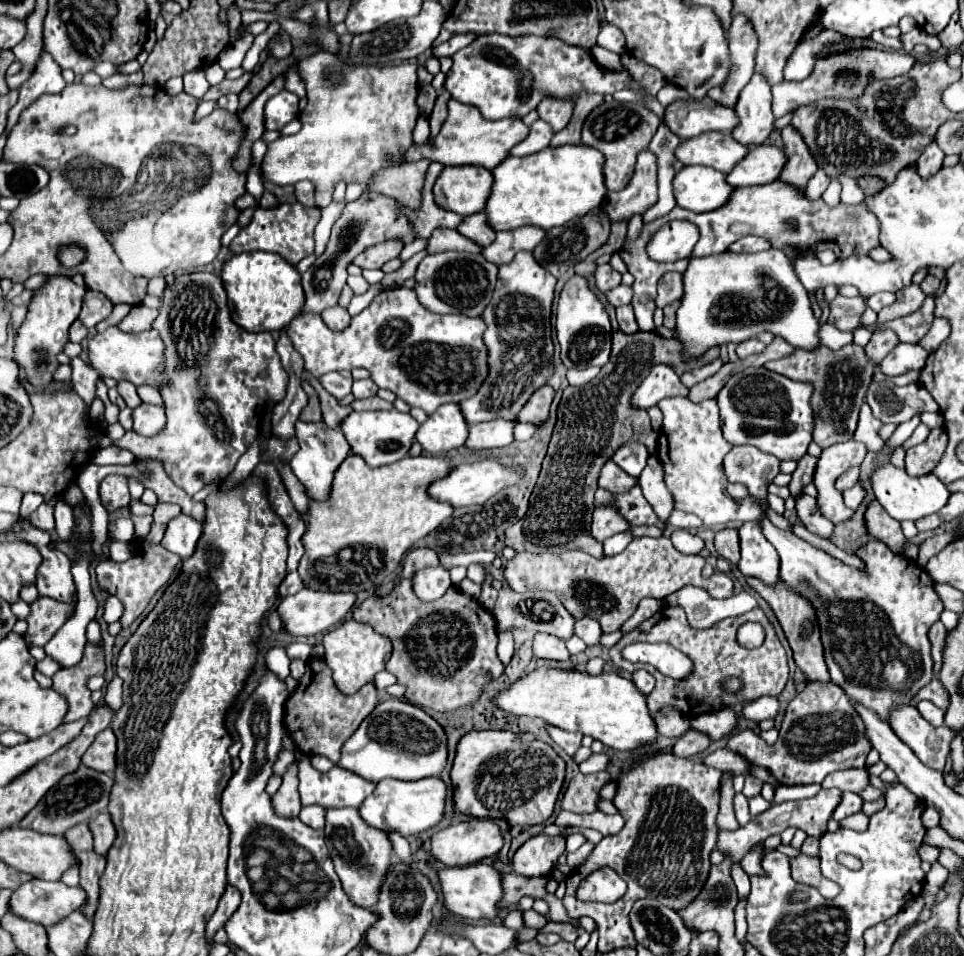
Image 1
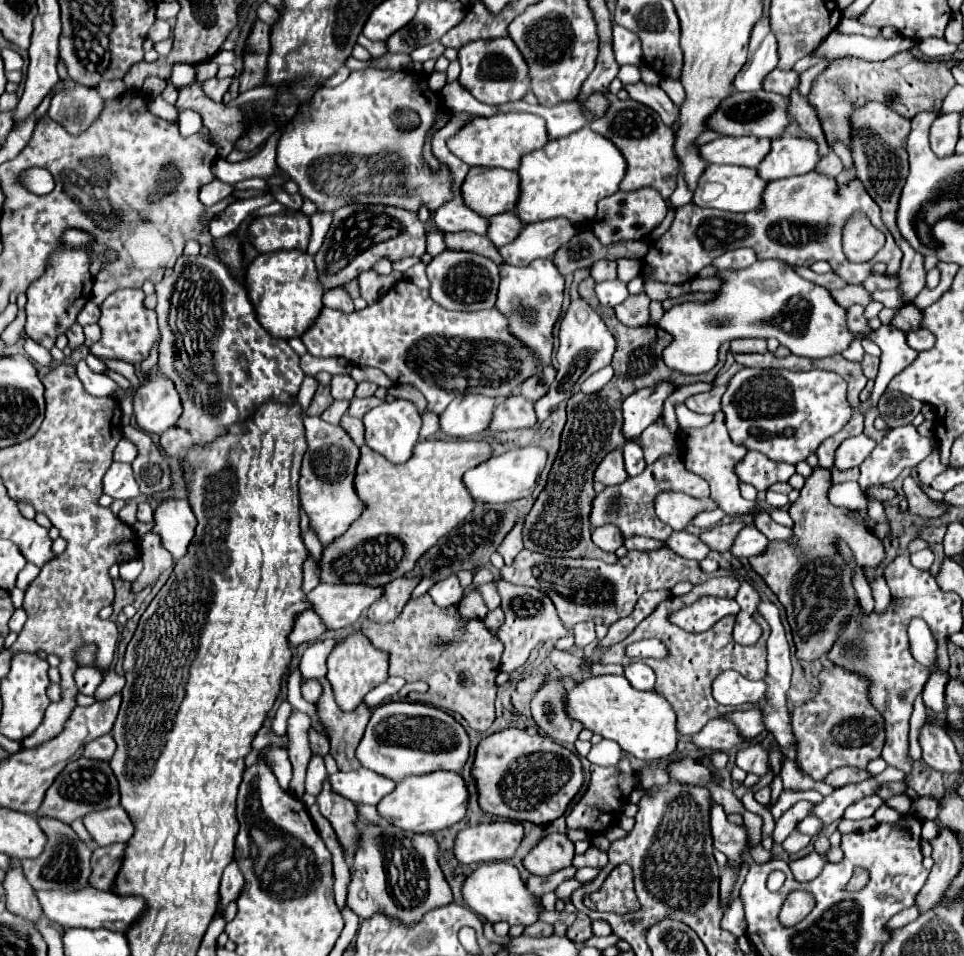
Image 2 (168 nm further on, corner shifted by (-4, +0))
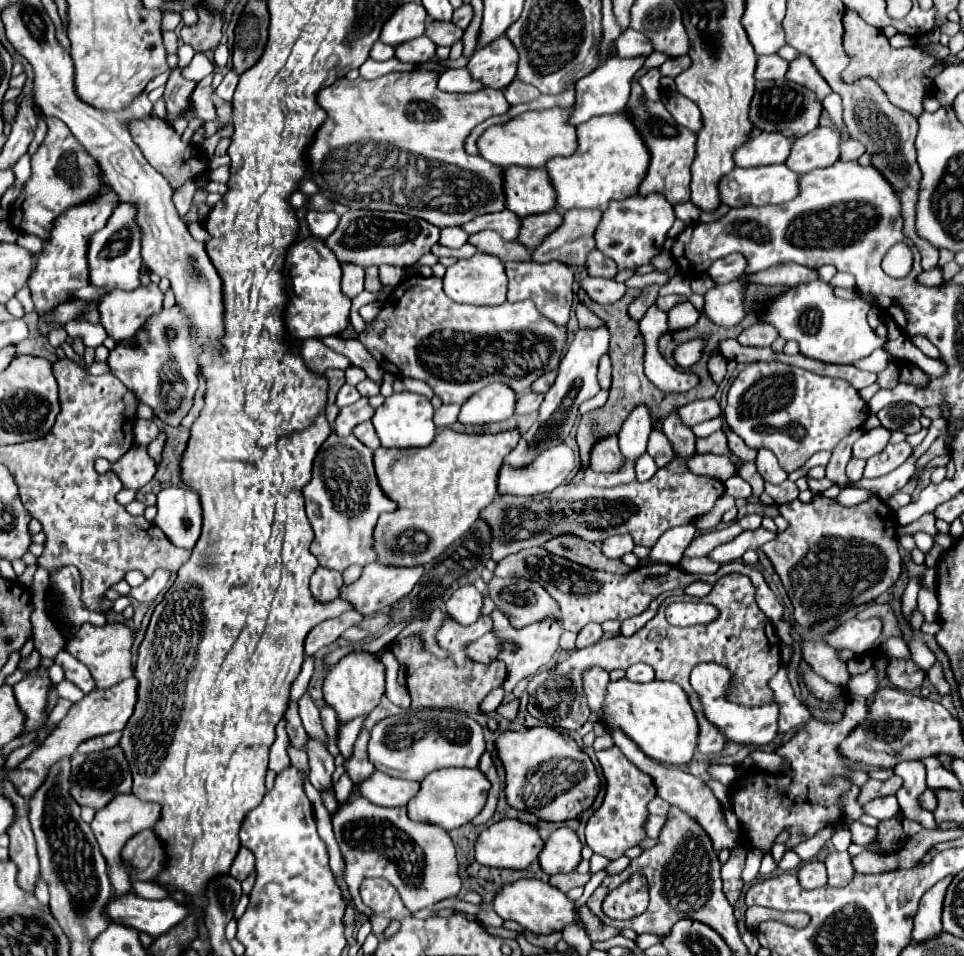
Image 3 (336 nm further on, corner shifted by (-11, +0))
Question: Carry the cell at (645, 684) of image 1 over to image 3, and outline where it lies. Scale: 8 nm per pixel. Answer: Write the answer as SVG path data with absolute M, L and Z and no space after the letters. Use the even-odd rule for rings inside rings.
M636 663L626 671L626 677L634 683L650 683L654 679L654 669L646 663Z

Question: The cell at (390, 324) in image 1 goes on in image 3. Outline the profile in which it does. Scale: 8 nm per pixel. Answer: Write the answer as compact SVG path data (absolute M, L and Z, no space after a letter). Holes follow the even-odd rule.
M412 275L390 293L378 317L366 323L362 333L356 333L350 325L338 337L360 341L374 359L396 377L410 377L428 383L442 403L462 405L472 393L478 393L490 383L506 383L516 395L522 395L540 375L558 369L566 345L566 327L556 327L546 317L540 317L532 301L502 303L498 307L460 305L444 295L442 279Z

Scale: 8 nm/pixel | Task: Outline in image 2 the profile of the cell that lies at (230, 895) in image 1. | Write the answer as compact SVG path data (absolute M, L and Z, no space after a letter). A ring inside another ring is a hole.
M231 861L231 863L225 867L223 879L221 879L221 889L219 889L221 903L223 903L223 905L229 905L233 899L237 899L239 893L241 893L241 887L243 887L243 873L239 871L237 863Z

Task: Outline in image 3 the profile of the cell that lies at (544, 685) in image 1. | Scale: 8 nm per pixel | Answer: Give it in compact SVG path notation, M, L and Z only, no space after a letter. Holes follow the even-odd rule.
M624 677L608 683L604 705L608 707L608 727L620 729L650 759L662 765L682 765L692 759L698 741L698 723L680 685L668 681L652 681L642 685Z

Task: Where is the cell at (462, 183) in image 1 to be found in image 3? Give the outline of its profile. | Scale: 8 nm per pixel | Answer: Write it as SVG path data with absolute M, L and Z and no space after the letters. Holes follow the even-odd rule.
M508 167L502 173L506 207L520 219L554 209L554 193L546 169Z

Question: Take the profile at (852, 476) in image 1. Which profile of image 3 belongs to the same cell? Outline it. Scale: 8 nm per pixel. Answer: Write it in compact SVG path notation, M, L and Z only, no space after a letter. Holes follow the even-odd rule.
M850 459L848 467L846 467L846 475L848 475L848 479L850 479L850 481L858 481L858 479L862 479L864 465L866 465L864 459Z

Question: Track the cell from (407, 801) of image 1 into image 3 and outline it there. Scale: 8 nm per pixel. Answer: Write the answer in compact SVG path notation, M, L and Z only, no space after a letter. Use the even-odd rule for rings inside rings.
M446 767L432 771L424 781L420 783L420 791L412 797L412 801L406 805L408 817L418 823L432 823L446 831L462 827L464 823L470 823L484 807L486 795L488 795L490 783L480 773L480 769L466 769L466 767Z

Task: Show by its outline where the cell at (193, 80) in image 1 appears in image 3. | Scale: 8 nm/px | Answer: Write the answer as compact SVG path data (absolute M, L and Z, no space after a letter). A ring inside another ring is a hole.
M180 45L176 55L178 55L178 69L182 71L182 69L188 67L188 63L192 61L192 57L194 57L194 49L192 49L190 45Z

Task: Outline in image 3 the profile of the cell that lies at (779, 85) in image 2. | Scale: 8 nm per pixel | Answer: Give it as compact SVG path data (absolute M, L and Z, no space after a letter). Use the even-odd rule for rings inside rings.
M768 55L768 57L758 57L758 65L756 65L756 79L768 79L768 81L776 81L776 79L784 79L788 71L788 65L782 57L778 55Z

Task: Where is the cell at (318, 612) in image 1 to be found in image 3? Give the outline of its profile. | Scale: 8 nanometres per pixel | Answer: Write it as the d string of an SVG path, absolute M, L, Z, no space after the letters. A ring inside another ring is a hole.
M370 563L364 567L362 575L358 577L358 581L350 583L350 585L342 585L340 589L340 599L348 601L354 611L362 613L364 617L372 617L380 611L384 611L386 607L390 607L392 603L396 603L398 599L402 599L404 595L408 595L412 591L412 587L418 583L418 579L422 577L424 567L412 567L412 569L388 569L386 565L376 565Z

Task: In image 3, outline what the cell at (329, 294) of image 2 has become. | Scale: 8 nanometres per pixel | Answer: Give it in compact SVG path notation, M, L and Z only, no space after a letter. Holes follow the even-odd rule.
M342 265L342 293L348 299L354 299L364 291L364 269L358 265Z

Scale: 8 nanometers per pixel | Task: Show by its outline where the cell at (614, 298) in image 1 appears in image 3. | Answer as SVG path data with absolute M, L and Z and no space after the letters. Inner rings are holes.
M586 277L582 279L580 287L584 291L588 291L588 295L600 303L600 305L610 305L610 303L616 303L624 297L626 293L626 285L624 283L618 283L614 279L594 279L594 277Z

